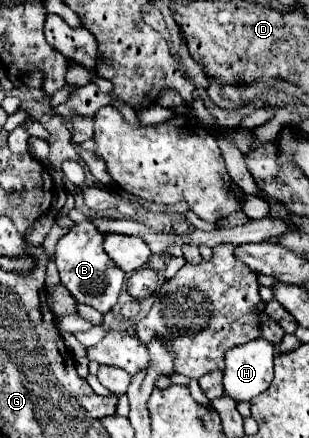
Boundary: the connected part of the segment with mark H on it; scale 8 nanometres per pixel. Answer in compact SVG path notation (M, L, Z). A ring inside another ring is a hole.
M263 337L237 345L225 353L223 387L235 401L251 401L273 381L275 345Z

